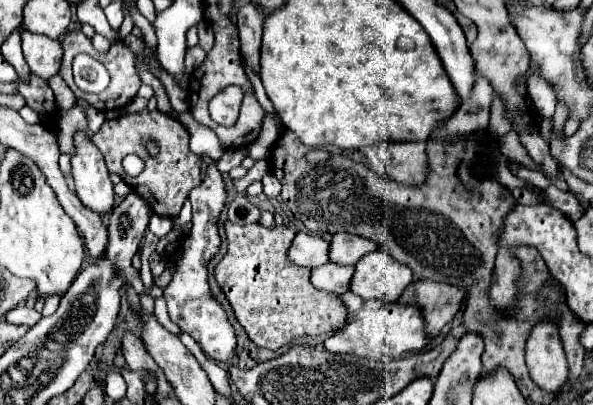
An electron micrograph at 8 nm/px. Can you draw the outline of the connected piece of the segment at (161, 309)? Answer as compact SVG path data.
M163 296L157 298L154 303L154 314L158 319L159 323L165 327L168 331L178 335L181 329L173 323L168 315L166 301Z

